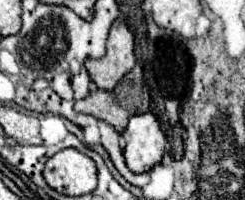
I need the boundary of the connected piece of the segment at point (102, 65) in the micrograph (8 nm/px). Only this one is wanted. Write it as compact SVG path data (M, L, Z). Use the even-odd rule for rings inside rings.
M117 18L111 26L107 52L99 60L85 60L85 68L91 80L101 90L113 90L115 84L135 66L135 42L133 34L123 18Z

